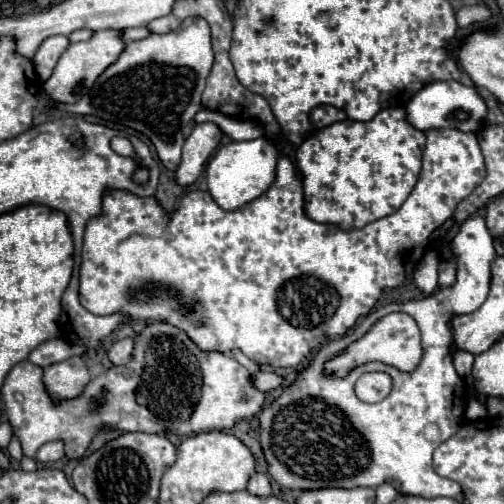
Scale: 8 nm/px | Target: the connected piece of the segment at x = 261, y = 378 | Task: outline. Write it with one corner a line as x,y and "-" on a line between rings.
264,370
264,372
254,376
254,386
258,390
262,390
262,392
272,392
272,390
280,388
282,384
284,384
284,378
280,374
276,374
276,372
266,372

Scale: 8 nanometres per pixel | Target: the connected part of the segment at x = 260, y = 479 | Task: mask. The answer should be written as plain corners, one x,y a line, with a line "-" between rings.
252,474
250,476
250,482
248,482
248,492
254,494
254,496
270,496
272,494
272,488
270,488
270,480
266,474

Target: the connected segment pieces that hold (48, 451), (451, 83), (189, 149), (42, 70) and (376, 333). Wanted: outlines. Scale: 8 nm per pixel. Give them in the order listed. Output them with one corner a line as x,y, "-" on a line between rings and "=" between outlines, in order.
50,442
38,448
38,454
34,456
40,462
56,462
64,456
64,444
62,442
=
456,80
430,82
422,90
418,90
418,94
414,94
414,98
406,104
406,120
422,132
430,128
458,128
462,132
476,132
484,116
486,104
476,92
476,88
464,86
=
212,122
196,124
196,128
192,130
192,134
186,138
186,142
182,146
182,160
180,160
178,168
174,170
172,180
178,186
192,184
200,176
206,160
218,148
220,138
222,138
222,132
216,124
212,124
=
54,36
54,38
48,38
46,42
42,42
38,54
32,58
32,62
36,62
36,72
42,82
46,82
46,78
50,78
58,58
68,48
68,44
70,44
68,36
=
394,312
394,314
384,316
380,322
376,322
372,326
372,330
362,340
350,344
346,352
342,352
332,362
328,362
326,364
326,372
336,374
336,376
344,376
350,368
360,366
364,362
372,362
372,360
396,366
398,370
404,370
404,372
412,372
418,366
420,358
422,358
420,330
418,330
414,318
410,318
408,314
402,314
402,312

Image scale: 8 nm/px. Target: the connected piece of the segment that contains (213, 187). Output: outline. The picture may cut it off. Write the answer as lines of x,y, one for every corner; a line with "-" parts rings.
254,138
244,142
230,142
216,150
206,168
206,182
212,198
224,210
236,210
246,202
262,196
276,178
278,152
268,138

